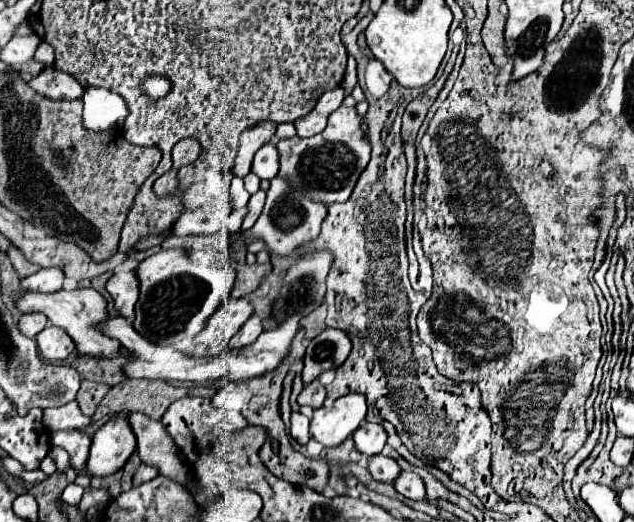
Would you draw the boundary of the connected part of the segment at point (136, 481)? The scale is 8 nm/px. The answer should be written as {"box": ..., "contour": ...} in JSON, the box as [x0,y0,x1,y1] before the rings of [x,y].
{"box":[133,464,159,486],"contour":[[[141,464],[135,474],[133,474],[133,486],[139,486],[143,482],[149,482],[153,480],[155,476],[159,476],[159,470],[155,466],[147,466],[147,464]]]}

